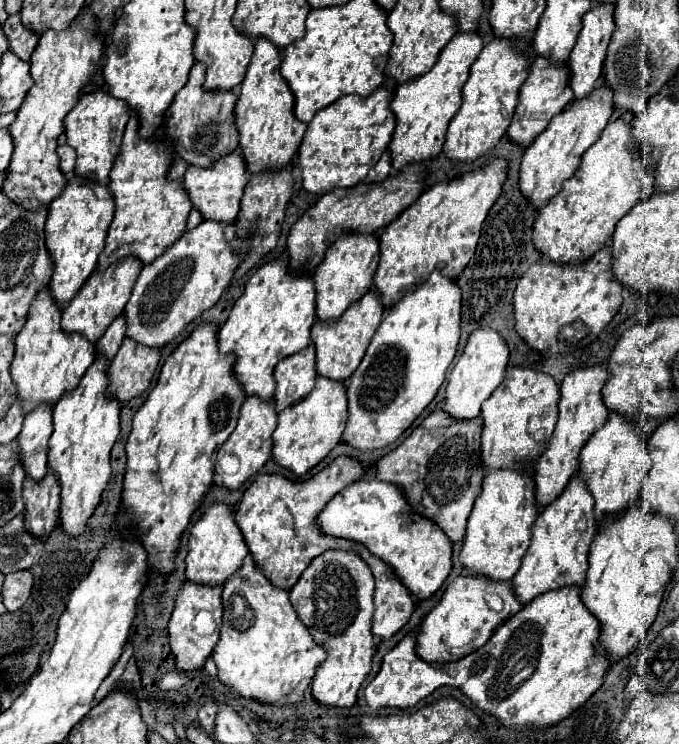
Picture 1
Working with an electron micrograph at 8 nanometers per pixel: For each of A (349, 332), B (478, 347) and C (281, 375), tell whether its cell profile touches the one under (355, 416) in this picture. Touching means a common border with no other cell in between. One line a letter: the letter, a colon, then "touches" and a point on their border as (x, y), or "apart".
A: touches (366, 347)
B: touches (448, 371)
C: apart

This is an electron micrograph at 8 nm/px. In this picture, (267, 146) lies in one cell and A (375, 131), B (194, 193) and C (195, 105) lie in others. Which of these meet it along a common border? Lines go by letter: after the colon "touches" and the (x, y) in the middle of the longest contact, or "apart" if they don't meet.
A: touches (301, 142)
B: touches (244, 160)
C: touches (234, 119)

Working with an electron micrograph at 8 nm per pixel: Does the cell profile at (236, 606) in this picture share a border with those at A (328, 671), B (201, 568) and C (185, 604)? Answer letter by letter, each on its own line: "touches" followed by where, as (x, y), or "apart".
A: touches (310, 636)
B: touches (237, 570)
C: touches (221, 620)

